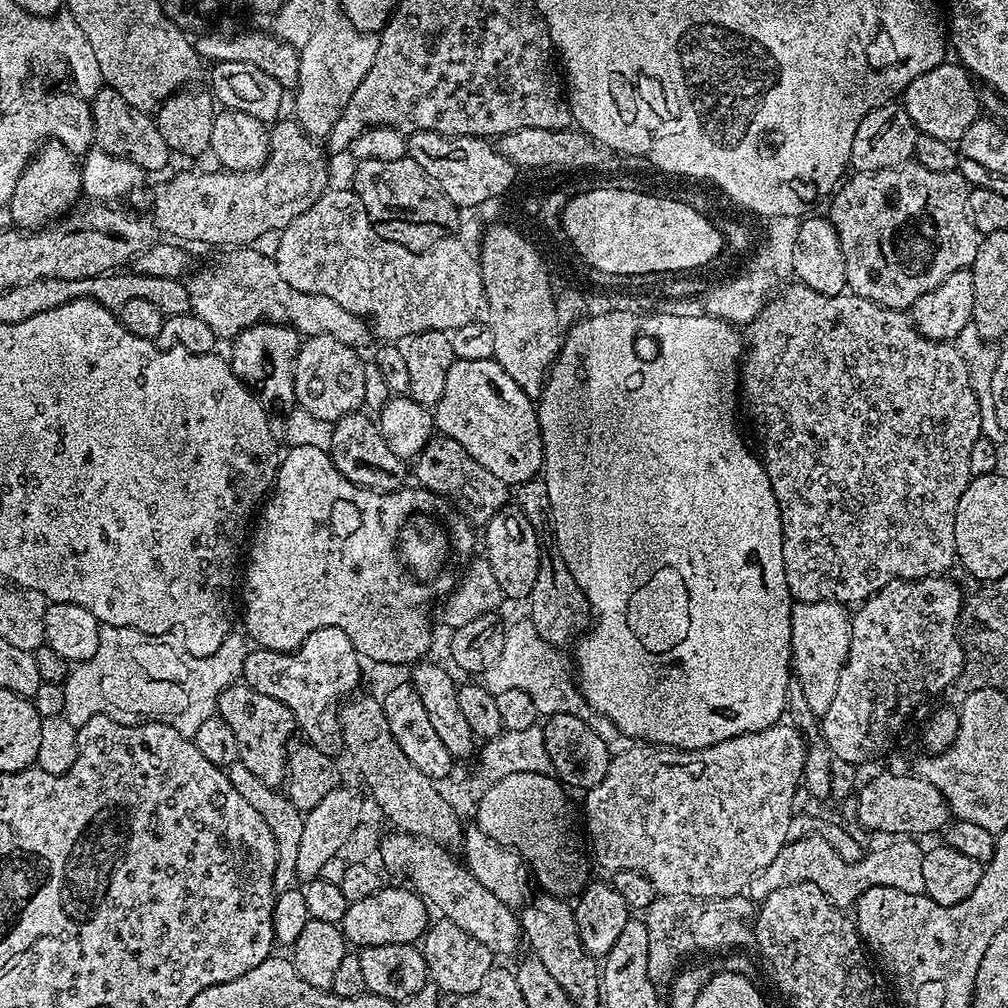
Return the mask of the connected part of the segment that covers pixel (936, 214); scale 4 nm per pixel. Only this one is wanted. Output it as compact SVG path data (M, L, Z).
M909 162L899 164L893 168L883 168L877 172L857 172L853 171L837 187L834 195L831 197L827 219L831 221L834 230L838 236L838 242L842 246L842 254L846 262L846 278L848 279L848 288L855 295L873 300L875 304L881 304L883 308L895 308L897 310L911 309L915 302L922 294L926 294L930 290L934 290L946 279L950 274L954 274L963 268L971 269L974 258L978 254L978 246L980 245L982 236L976 231L972 224L972 220L968 217L968 194L970 185L964 179L964 175L959 170L954 172L939 172L938 170L928 170L926 166Z

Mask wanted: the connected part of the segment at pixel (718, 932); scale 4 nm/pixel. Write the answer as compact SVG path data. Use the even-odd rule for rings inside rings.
M741 894L717 900L695 900L693 896L657 895L646 910L648 925L648 973L650 982L664 990L699 952L728 954L754 936L754 904Z

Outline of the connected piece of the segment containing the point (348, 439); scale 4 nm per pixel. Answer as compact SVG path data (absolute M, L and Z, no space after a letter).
M363 411L352 412L349 416L343 416L340 420L335 421L332 432L332 448L330 447L330 455L334 466L340 471L345 478L352 484L359 484L361 488L371 488L374 492L398 492L405 487L407 476L410 476L410 468L405 461L398 458L398 454L394 454L394 450L390 450L390 446L386 446L386 438L382 438L379 423L375 419L372 420L368 416L364 416Z

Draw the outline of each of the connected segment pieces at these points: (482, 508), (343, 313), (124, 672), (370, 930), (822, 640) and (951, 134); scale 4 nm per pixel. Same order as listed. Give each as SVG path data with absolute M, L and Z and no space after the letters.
M443 434L433 435L420 455L415 457L414 476L420 479L422 487L429 488L436 496L445 496L470 523L477 526L487 524L510 500L510 485L490 474L486 466L474 462L474 458L470 458L470 454L466 454L466 450L454 442L454 438Z
M252 246L229 247L221 251L224 253L217 268L200 268L186 280L192 312L202 318L218 338L239 337L257 322L287 326L297 333L304 332L305 337L333 336L338 342L353 346L360 346L367 338L369 321L363 315L344 308L334 302L334 298L320 292L303 292L288 284L277 270L275 259L254 249Z
M101 624L98 650L94 650L94 658L79 661L69 671L68 678L63 683L66 694L64 717L78 730L92 716L133 712L136 715L133 717L151 718L162 724L170 724L185 734L195 733L196 728L202 726L202 722L206 722L206 718L210 718L217 711L216 700L226 687L226 681L216 671L220 668L221 674L228 682L235 681L244 671L244 659L248 656L250 648L243 639L241 640L235 634L225 636L224 641L220 643L218 655L207 657L208 669L205 670L204 676L200 676L205 664L203 659L185 658L171 643L161 642L136 628Z
M381 887L370 898L351 901L338 925L345 941L357 949L387 944L416 944L428 931L430 909L415 893L398 888Z
M813 600L811 602L796 602L792 606L792 655L794 657L794 672L798 675L798 682L806 694L810 710L816 717L823 717L826 710L830 710L830 702L834 702L834 693L838 691L838 678L842 674L842 666L848 660L848 647L852 641L852 622L850 612L840 602L827 600Z
M945 62L920 72L907 82L902 106L914 122L917 133L924 133L933 138L954 142L961 132L966 130L978 118L976 112L976 94L972 90L971 77L959 63Z

